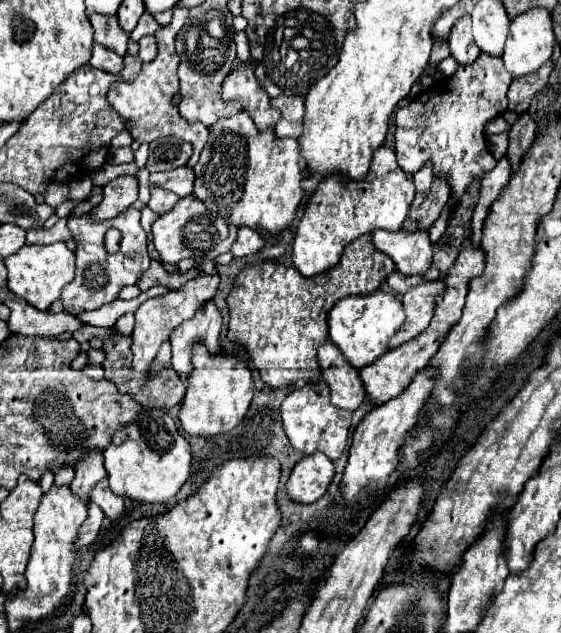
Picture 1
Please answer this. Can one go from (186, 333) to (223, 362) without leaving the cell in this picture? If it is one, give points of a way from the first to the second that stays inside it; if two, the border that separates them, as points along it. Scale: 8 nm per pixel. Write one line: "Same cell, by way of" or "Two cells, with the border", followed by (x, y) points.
Two cells, with the border (186, 379), (192, 370), (192, 351), (197, 342), (202, 342), (210, 350), (210, 353), (218, 354), (222, 351)

